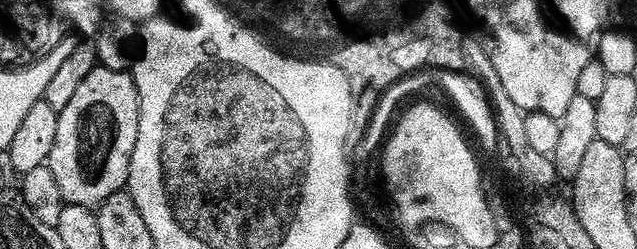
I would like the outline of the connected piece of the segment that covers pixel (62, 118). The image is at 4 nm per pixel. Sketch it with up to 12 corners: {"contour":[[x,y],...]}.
{"contour":[[94,66],[57,111],[47,165],[66,203],[129,180],[139,132],[129,70]]}

